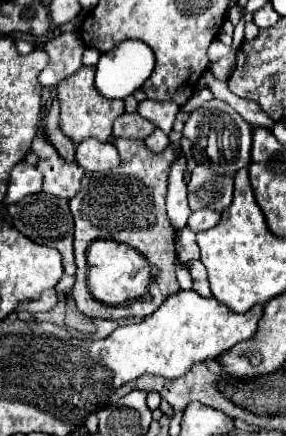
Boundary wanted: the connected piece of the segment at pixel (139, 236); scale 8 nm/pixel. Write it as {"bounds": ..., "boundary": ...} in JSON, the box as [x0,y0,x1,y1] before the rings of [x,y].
{"bounds":[70,138,180,320],"boundary":[[[112,138],[112,144],[120,152],[120,166],[108,172],[86,172],[78,194],[70,200],[70,210],[74,216],[74,252],[76,252],[76,282],[72,288],[78,310],[88,318],[118,320],[132,316],[150,316],[158,302],[128,302],[122,306],[98,306],[98,300],[88,292],[86,286],[86,250],[94,240],[116,240],[138,250],[150,264],[158,266],[160,278],[174,286],[174,292],[180,290],[176,280],[178,256],[174,250],[176,230],[166,214],[166,188],[168,172],[180,154],[180,142],[170,142],[168,148],[160,154],[154,154],[146,148],[144,140]]]}

